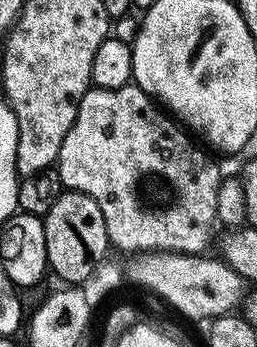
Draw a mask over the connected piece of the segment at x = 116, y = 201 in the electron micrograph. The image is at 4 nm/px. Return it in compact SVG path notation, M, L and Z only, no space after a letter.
M130 82L118 88L93 86L79 102L79 114L75 114L75 122L71 130L67 130L67 138L63 138L55 171L68 191L82 192L99 202L103 222L107 222L109 243L116 251L118 248L132 254L182 252L184 256L195 256L208 249L205 247L213 236L213 226L218 223L216 202L219 201L223 172L208 154L138 84Z

